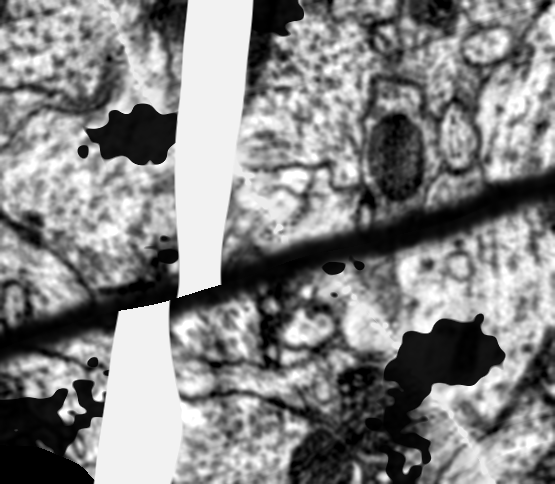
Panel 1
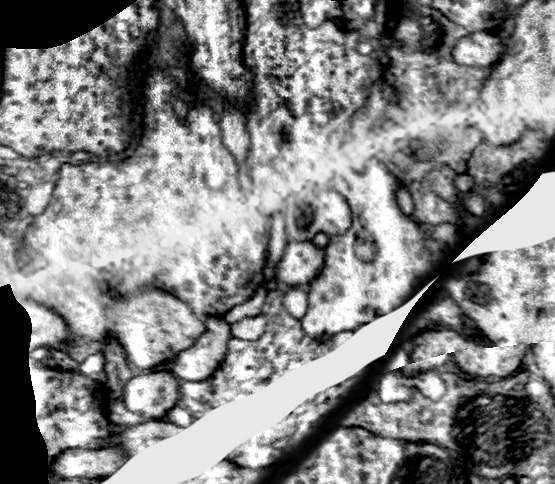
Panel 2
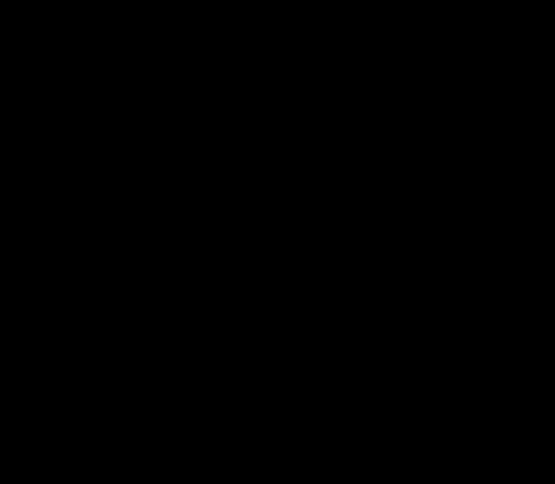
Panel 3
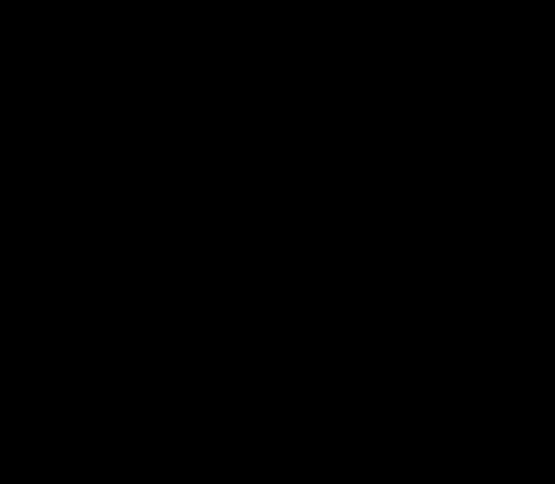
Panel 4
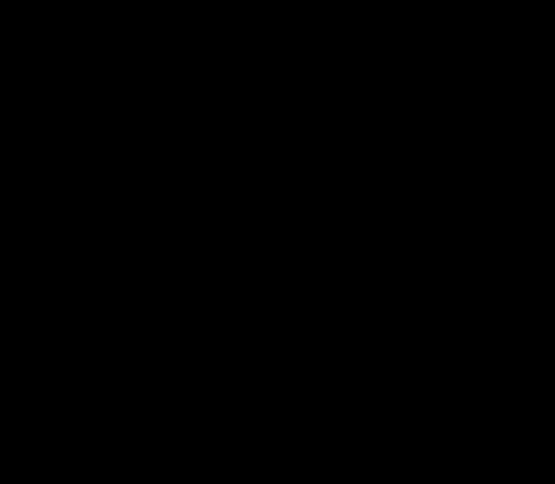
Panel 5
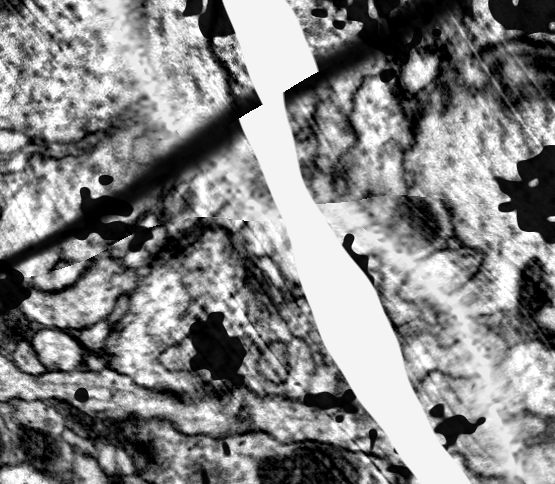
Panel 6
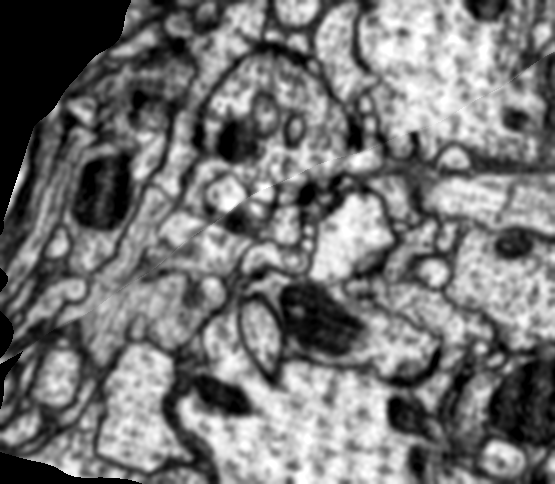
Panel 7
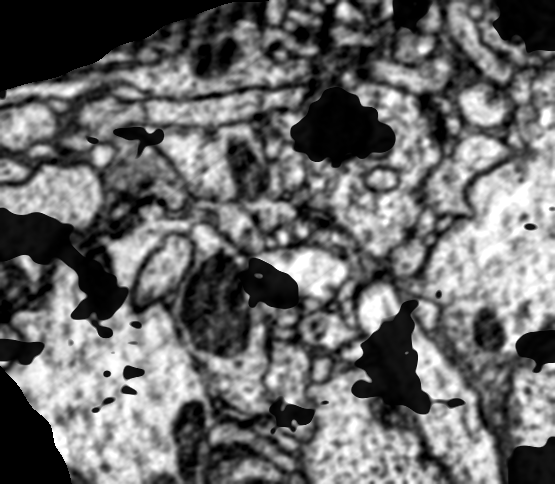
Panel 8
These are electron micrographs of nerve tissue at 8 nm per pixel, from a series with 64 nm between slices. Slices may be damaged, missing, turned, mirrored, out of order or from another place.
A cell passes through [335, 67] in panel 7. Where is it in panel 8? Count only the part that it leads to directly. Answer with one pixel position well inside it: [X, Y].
[444, 188]

